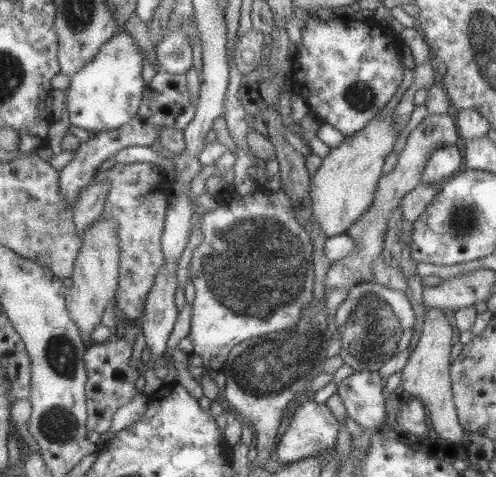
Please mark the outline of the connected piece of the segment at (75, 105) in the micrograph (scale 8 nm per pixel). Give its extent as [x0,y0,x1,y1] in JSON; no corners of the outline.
[65,30,147,134]

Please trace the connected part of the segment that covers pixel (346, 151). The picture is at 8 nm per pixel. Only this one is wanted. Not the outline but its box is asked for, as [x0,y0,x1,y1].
[309,112,399,237]

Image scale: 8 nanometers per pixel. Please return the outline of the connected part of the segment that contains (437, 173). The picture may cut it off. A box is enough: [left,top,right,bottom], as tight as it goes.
[419,145,463,184]

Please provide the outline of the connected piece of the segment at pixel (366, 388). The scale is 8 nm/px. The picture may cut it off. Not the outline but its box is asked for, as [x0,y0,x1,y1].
[336,371,385,432]

